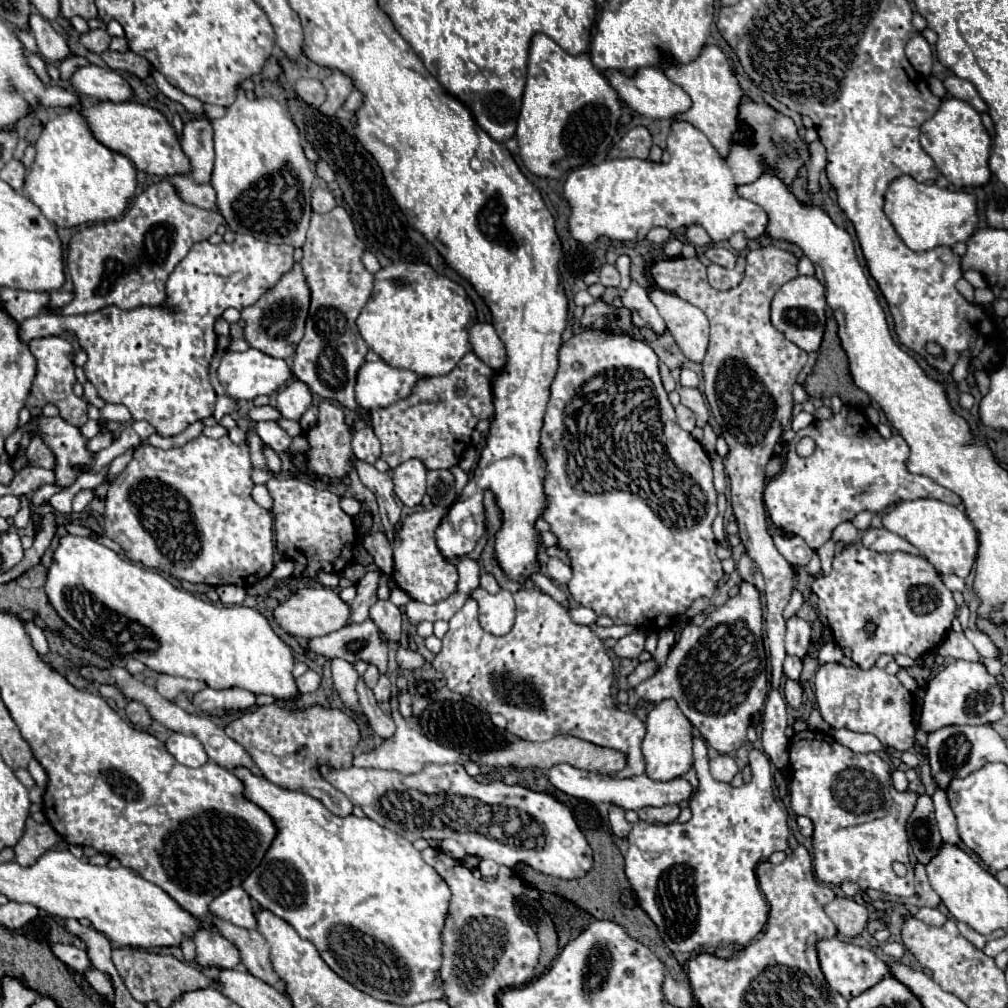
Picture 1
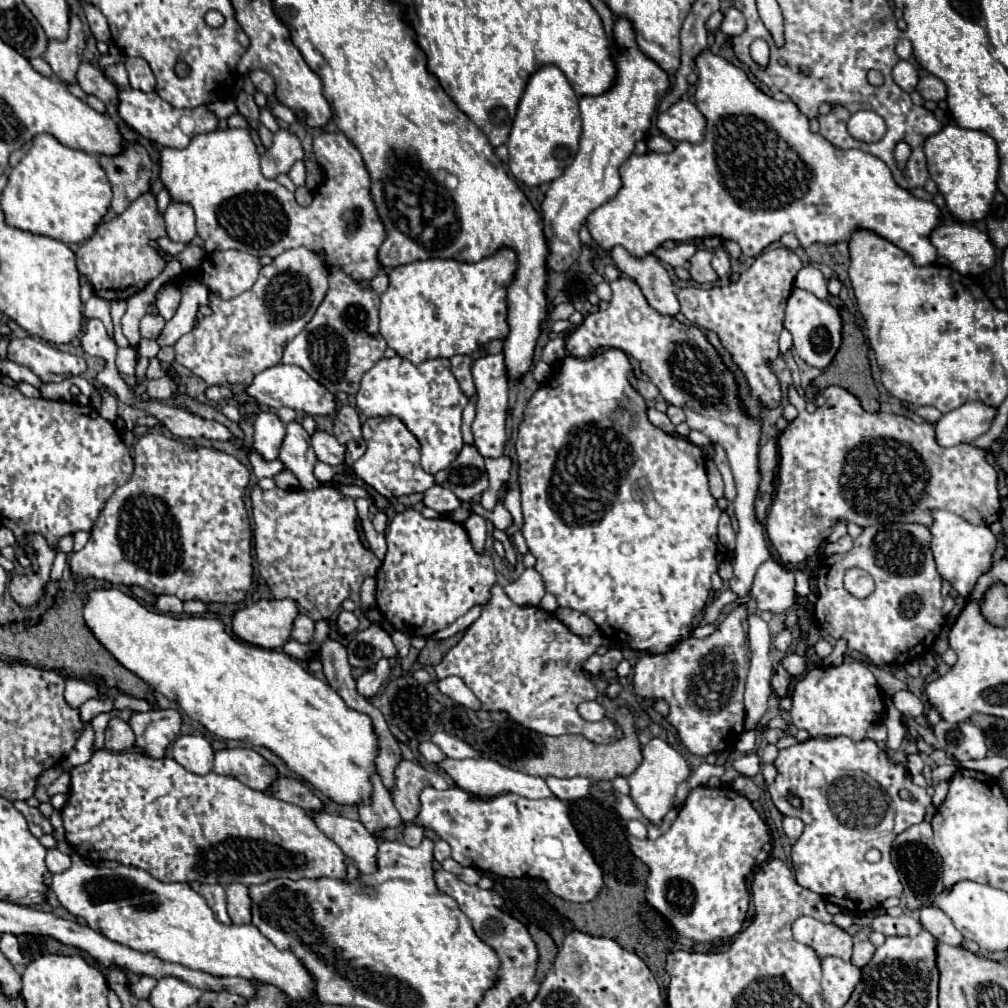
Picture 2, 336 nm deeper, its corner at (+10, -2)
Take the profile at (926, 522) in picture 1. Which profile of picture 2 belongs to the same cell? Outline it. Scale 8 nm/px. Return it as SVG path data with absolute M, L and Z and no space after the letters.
M931 511L931 551L937 563L939 575L951 583L951 587L961 595L967 597L977 581L977 577L991 567L991 555L997 547L995 535L989 527L971 525L955 513L949 511Z

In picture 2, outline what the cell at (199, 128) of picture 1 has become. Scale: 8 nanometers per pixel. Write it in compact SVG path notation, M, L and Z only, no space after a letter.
M171 201L167 211L165 211L165 225L167 225L167 235L173 241L189 243L197 235L195 213L193 213L189 203Z

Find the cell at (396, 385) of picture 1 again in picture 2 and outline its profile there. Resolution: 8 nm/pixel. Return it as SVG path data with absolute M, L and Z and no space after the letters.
M399 355L393 359L379 359L379 363L363 375L355 399L359 411L367 417L397 415L419 439L421 467L431 475L447 469L463 449L461 413L469 399L459 389L459 383L451 373L449 359L429 359L419 365L413 365Z

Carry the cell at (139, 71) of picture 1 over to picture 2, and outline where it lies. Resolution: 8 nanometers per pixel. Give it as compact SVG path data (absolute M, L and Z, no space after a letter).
M115 63L111 67L105 69L105 75L119 87L119 89L127 89L129 87L129 79L127 79L127 71L123 63Z

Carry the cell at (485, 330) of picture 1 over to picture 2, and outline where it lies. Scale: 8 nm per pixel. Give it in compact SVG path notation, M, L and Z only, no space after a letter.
M483 355L473 361L473 381L477 387L477 417L473 421L475 447L483 457L501 457L505 447L505 419L507 419L507 395L509 381L503 363L503 355Z

